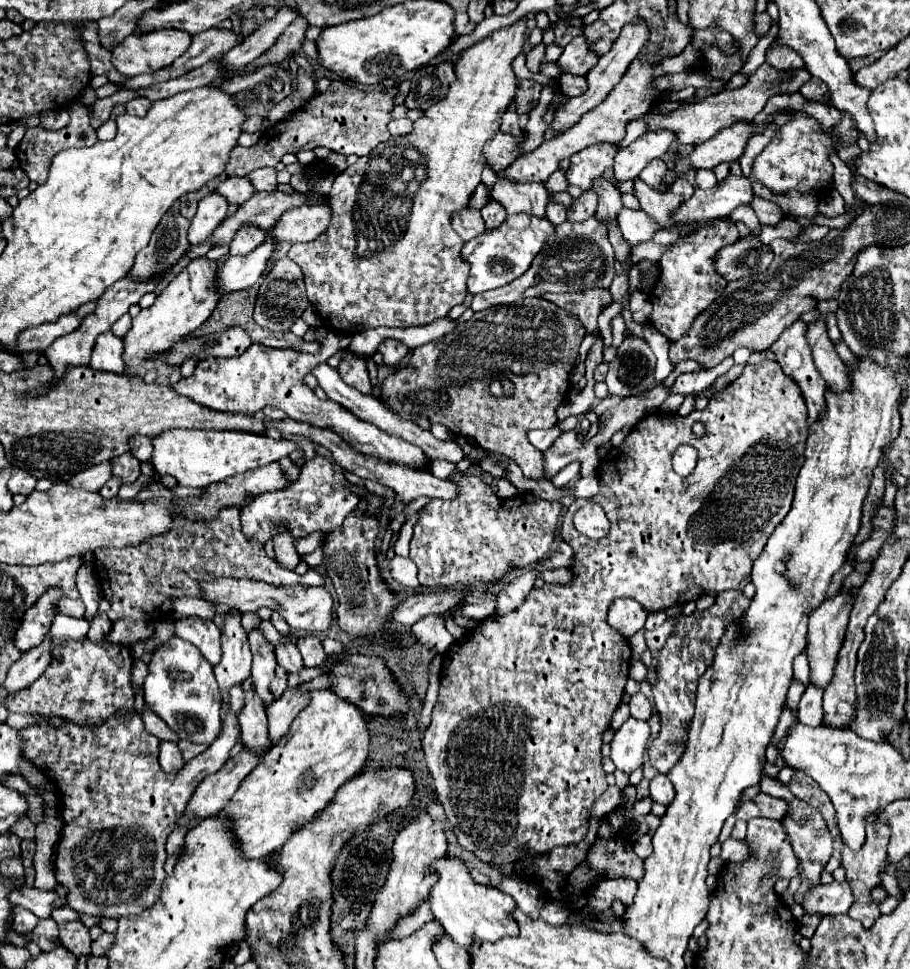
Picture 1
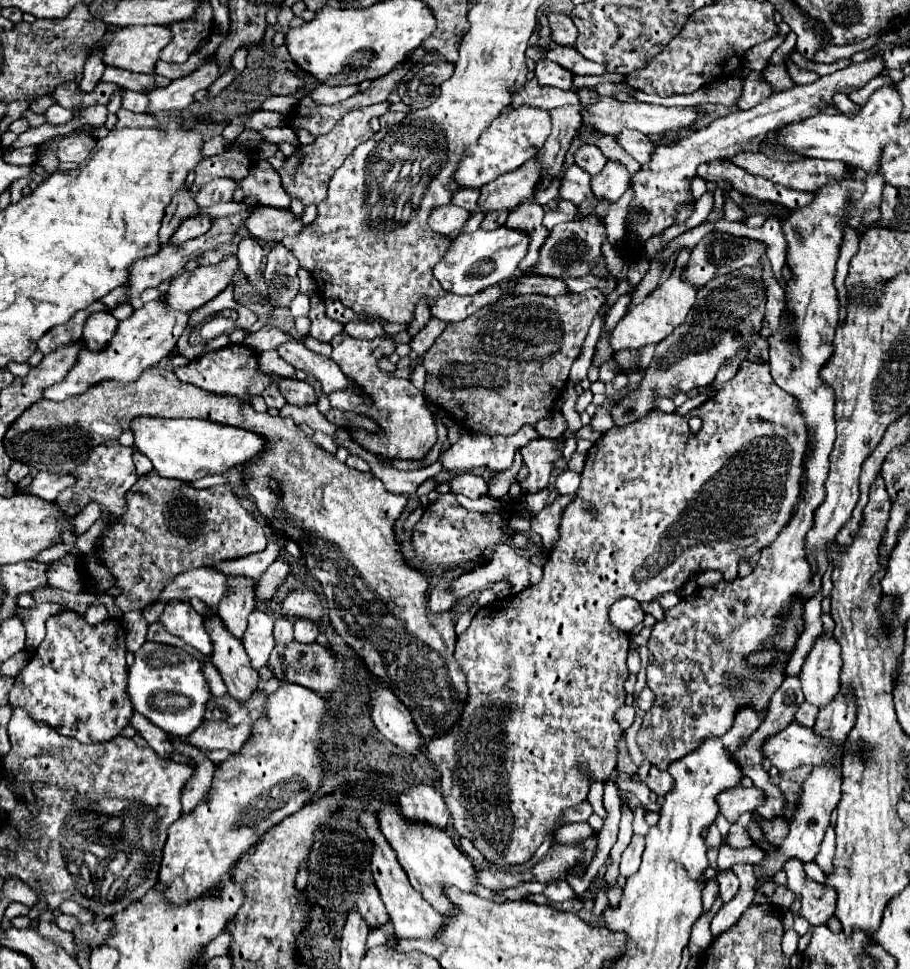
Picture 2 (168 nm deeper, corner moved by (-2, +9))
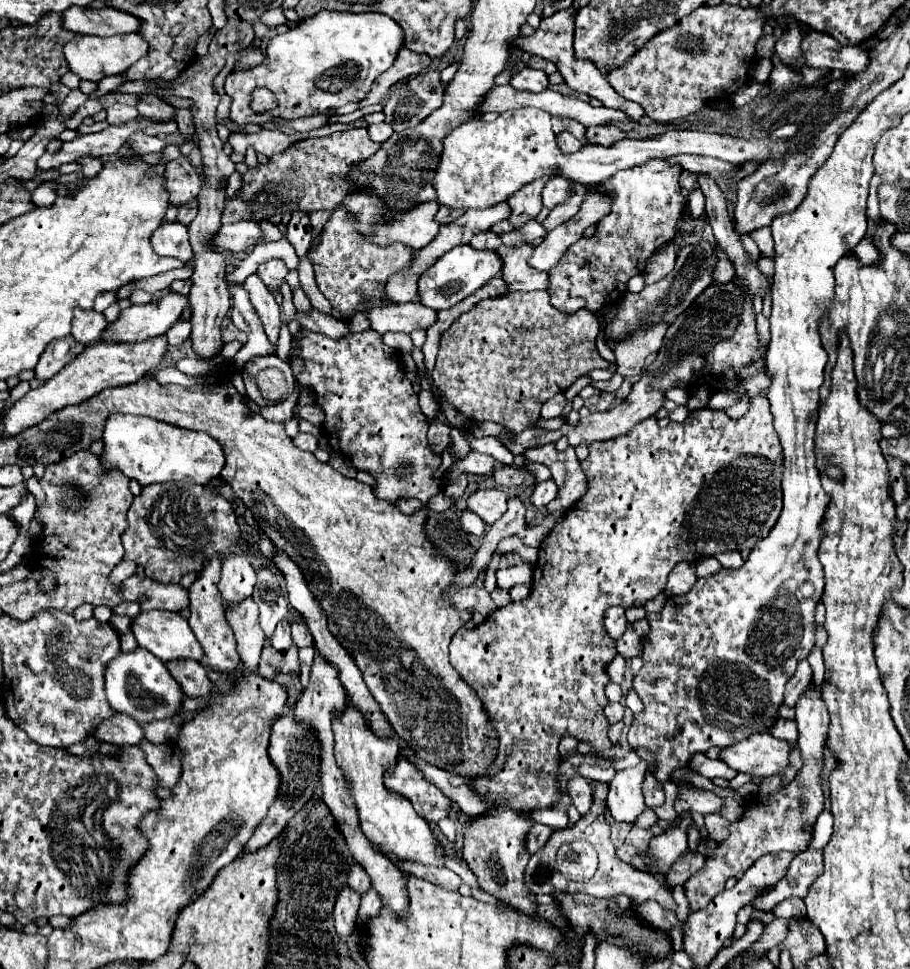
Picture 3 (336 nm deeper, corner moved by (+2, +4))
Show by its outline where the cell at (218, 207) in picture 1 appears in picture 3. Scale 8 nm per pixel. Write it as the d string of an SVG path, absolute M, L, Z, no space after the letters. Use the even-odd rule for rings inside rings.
M162 223L152 235L152 249L158 255L174 257L186 263L192 257L192 247L188 241L188 227L182 223Z

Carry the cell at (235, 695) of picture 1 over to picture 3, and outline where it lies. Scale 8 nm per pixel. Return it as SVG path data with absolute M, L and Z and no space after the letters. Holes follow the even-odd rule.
M174 659L168 661L166 667L176 677L188 697L206 697L212 691L212 681L208 679L206 669L198 661Z

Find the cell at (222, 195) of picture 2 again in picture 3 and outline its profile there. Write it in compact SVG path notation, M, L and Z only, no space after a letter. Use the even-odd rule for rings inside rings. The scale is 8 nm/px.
M194 199L194 201L190 201L190 203L186 203L186 205L182 205L182 207L180 207L178 221L180 221L182 225L190 225L190 223L194 221L196 213L198 213L198 201Z

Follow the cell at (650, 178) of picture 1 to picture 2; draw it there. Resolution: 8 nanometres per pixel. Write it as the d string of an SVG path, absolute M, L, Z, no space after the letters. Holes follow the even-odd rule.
M622 130L616 136L616 140L640 164L646 164L650 160L650 154L654 152L654 144L650 142L650 138L642 132L636 132L636 130Z

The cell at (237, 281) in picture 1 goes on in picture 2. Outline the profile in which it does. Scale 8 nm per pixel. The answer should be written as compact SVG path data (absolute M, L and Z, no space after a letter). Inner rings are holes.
M228 256L218 266L204 266L192 272L178 274L170 282L170 288L164 292L166 306L178 312L198 310L232 282L232 274L236 272L236 268L238 260L234 256Z

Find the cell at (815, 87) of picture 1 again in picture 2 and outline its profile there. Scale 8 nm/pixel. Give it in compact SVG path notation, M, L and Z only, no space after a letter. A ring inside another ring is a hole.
M786 62L786 66L788 66L788 74L790 74L790 78L792 78L794 84L808 84L808 82L812 82L812 80L818 78L814 72L810 72L810 70L800 70L800 68L798 68L796 64L792 64L792 62Z

